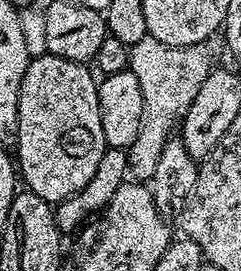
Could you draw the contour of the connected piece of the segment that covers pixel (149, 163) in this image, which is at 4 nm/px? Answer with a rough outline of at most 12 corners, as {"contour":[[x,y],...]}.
{"contour":[[147,35],[127,66],[145,101],[127,151],[136,180],[157,173],[205,77],[224,54],[210,35],[170,47]]}

